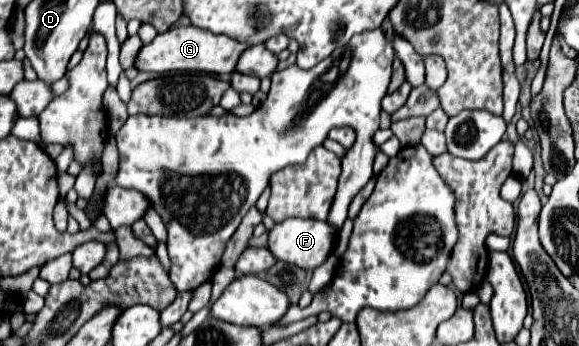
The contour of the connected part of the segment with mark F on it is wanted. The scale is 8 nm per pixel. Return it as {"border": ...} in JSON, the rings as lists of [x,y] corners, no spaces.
{"border":[[[288,218],[284,222],[274,224],[274,228],[268,232],[268,250],[274,254],[276,260],[282,260],[286,264],[304,268],[304,270],[314,270],[326,258],[332,254],[336,244],[336,234],[326,222],[320,220],[304,220],[304,218]]]}

